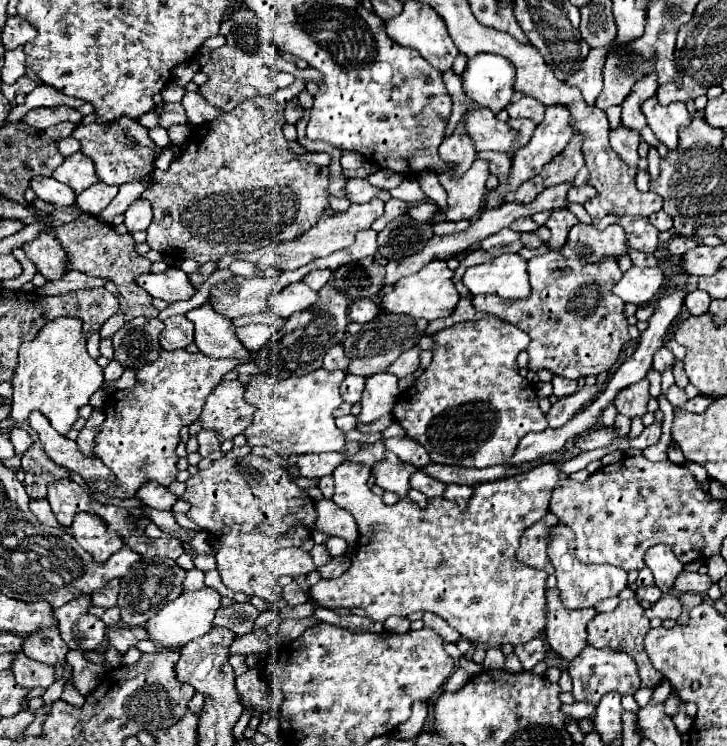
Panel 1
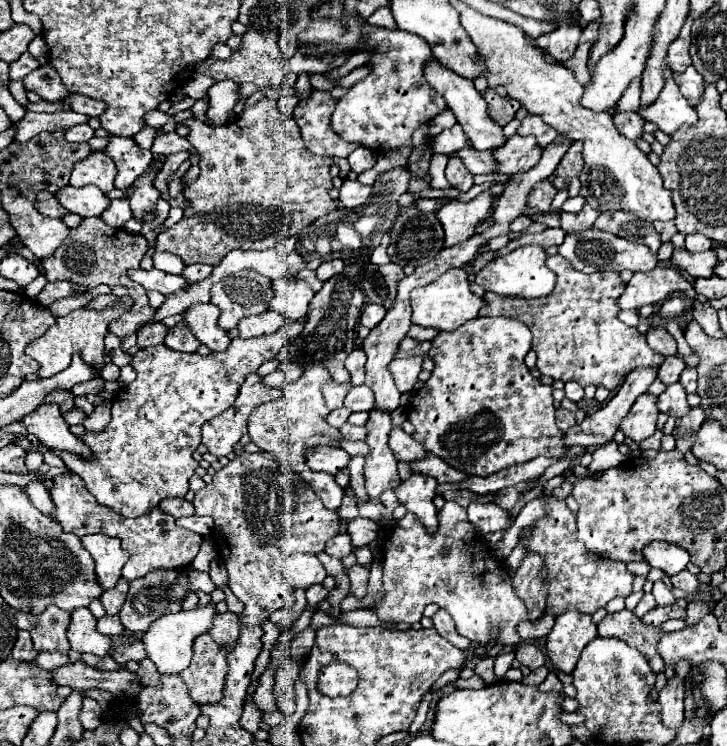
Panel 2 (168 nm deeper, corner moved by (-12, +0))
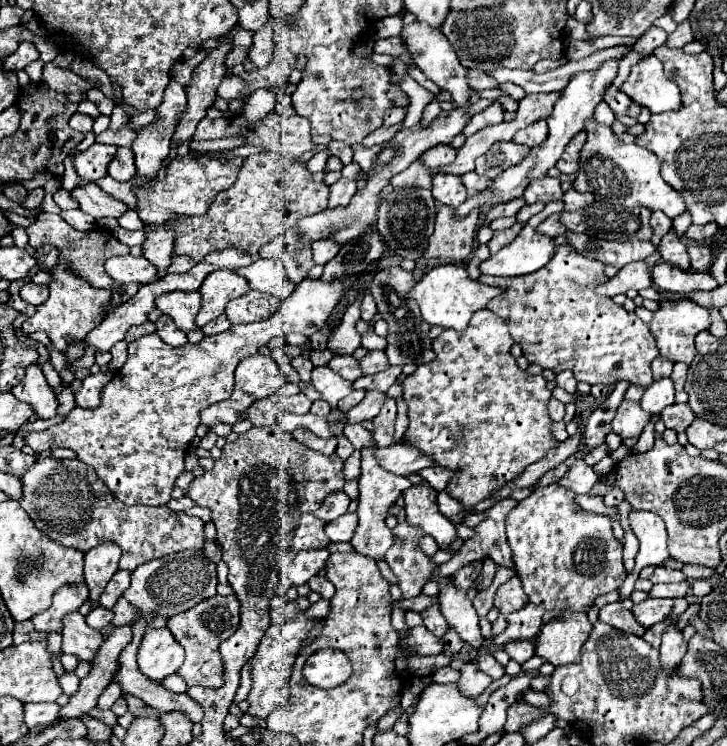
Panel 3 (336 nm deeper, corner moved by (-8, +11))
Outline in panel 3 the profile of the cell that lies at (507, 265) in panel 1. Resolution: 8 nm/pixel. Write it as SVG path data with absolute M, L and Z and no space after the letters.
M562 201L548 203L546 209L536 213L510 245L500 249L500 253L490 255L490 259L480 265L480 271L486 275L504 273L498 277L516 277L542 269L556 253L556 245L552 237L538 233L536 227L552 215L552 207L558 207L558 211L562 211Z

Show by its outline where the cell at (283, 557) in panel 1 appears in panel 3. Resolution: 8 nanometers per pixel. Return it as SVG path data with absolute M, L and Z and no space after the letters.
M306 549L306 551L300 551L294 557L294 561L290 563L290 567L286 569L286 577L290 579L290 583L294 587L308 583L308 579L314 577L326 565L328 555L330 555L328 549Z

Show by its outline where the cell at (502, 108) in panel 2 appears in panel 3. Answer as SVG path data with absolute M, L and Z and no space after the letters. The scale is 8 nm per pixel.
M494 103L490 105L488 109L476 113L476 117L472 117L472 121L464 127L462 135L464 137L470 137L474 133L478 133L480 129L488 127L488 125L496 125L496 123L502 123L504 121L504 111L502 111L502 105L500 103Z

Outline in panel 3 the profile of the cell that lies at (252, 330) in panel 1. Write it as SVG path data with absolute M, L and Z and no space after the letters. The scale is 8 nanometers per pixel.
M248 291L226 305L226 317L230 319L230 323L256 323L268 319L278 311L278 307L280 301L276 297L260 291Z

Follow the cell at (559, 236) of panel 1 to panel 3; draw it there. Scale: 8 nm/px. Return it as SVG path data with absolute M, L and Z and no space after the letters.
M570 189L564 193L564 211L576 211L580 207L586 207L594 201L592 193L578 193L576 189Z

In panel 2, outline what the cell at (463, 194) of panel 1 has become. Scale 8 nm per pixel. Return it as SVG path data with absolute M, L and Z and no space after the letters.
M490 190L480 192L470 202L448 200L436 212L436 218L440 220L446 232L444 246L454 246L454 244L468 240L474 234L474 228L490 216L492 204L494 204L494 196L490 194Z

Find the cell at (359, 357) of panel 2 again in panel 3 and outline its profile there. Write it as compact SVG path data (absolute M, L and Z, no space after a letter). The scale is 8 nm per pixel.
M370 351L362 361L360 361L360 367L366 375L372 375L372 373L380 373L388 367L388 359L386 359L386 353L384 351Z

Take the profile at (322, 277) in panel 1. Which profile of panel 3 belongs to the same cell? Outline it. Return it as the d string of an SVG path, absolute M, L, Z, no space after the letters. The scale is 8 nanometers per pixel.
M318 239L312 243L312 251L314 251L314 261L318 265L326 265L332 257L336 257L340 245L334 239Z

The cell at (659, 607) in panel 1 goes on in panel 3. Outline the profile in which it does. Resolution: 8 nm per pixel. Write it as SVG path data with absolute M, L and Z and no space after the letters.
M648 597L646 601L634 605L632 613L634 613L636 621L648 629L654 623L664 621L670 615L672 603L674 603L672 599L652 599L652 597Z

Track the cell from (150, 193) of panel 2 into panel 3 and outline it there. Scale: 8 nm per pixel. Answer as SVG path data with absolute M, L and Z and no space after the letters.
M170 81L168 89L164 91L164 101L160 109L156 109L156 119L150 125L142 127L132 143L138 177L156 175L156 171L162 165L162 159L168 157L170 141L184 109L186 109L184 87L176 81Z

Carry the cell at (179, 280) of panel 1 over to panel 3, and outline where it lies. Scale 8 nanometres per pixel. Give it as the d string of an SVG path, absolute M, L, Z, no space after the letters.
M124 255L124 257L110 257L106 263L106 273L112 277L112 285L124 285L130 281L136 283L152 283L156 281L156 267L152 263L148 263L144 257L132 257L132 255Z

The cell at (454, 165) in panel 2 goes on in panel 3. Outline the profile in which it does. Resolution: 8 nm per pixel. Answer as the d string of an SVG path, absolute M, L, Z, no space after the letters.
M438 173L432 181L432 195L442 205L458 207L460 203L466 201L466 187L462 185L460 177Z

